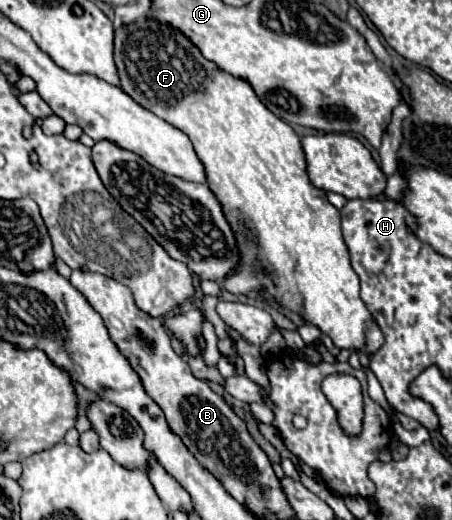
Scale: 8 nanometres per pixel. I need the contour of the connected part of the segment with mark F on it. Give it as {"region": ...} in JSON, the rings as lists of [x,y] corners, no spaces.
{"region":[[[140,18],[114,32],[114,62],[122,80],[122,90],[140,106],[182,130],[206,168],[208,186],[220,200],[242,254],[240,268],[230,272],[220,286],[232,294],[248,294],[252,290],[264,292],[286,310],[302,314],[308,324],[318,326],[332,338],[336,348],[362,348],[366,344],[364,352],[374,354],[384,344],[384,334],[370,318],[360,298],[358,274],[350,266],[348,248],[342,238],[340,210],[328,202],[326,192],[314,188],[308,180],[298,134],[256,98],[248,82],[208,62],[190,38],[180,34],[174,26],[156,22],[154,18]]]}

